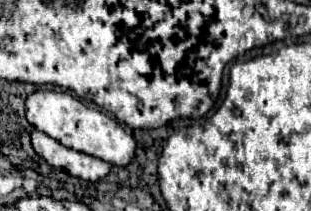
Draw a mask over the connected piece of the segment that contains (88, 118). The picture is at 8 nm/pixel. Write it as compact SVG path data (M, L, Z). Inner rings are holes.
M35 91L27 97L27 121L43 131L45 135L57 139L61 145L93 155L97 159L103 159L111 165L127 167L135 157L135 139L133 135L125 133L125 129L111 117L107 117L101 111L95 111L87 105L83 105L79 99L75 99L69 93L63 91Z

